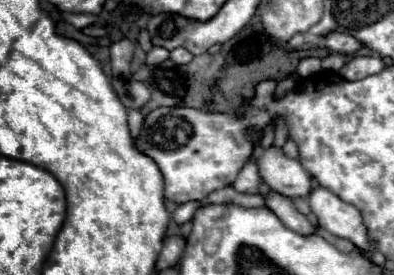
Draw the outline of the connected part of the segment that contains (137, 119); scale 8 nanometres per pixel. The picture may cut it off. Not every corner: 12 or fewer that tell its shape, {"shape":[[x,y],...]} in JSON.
{"shape":[[129,109],[129,131],[139,137],[143,115]]}

